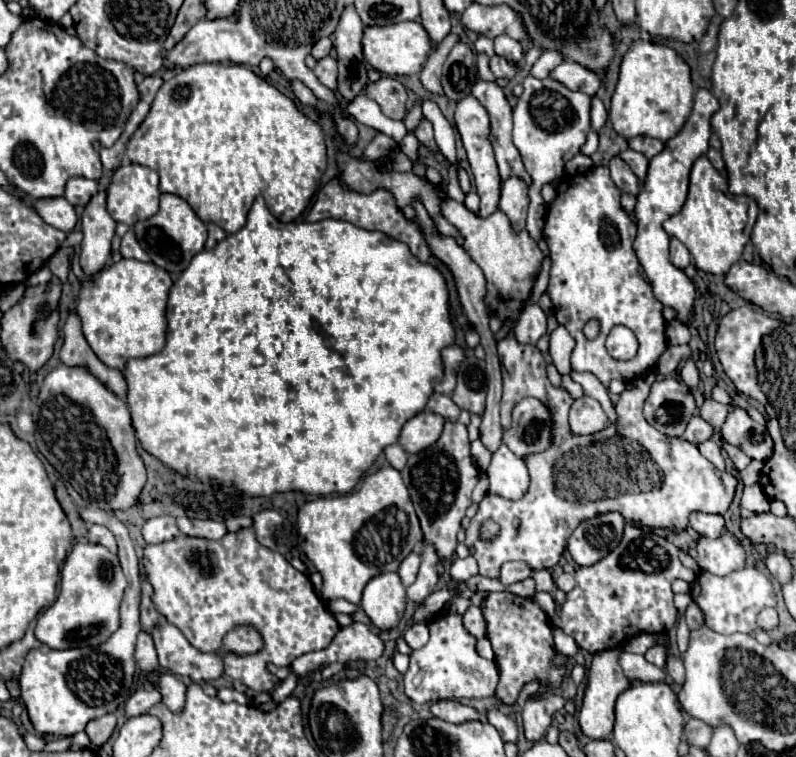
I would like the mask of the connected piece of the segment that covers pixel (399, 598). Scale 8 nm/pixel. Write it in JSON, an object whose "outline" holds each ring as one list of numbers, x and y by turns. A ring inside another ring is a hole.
{"outline":[[396,572,372,578,362,594,362,610,378,630,398,626,406,610,406,588]]}

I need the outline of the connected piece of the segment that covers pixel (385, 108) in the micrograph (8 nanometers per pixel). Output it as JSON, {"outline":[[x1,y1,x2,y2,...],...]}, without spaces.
{"outline":[[382,76,378,82,370,82,366,86,366,96,372,98,384,116,392,120,404,120,406,116,406,88,390,78]]}

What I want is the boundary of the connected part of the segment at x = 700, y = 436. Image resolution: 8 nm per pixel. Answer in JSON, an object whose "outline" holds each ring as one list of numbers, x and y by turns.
{"outline":[[692,416,692,420,690,420,686,432,682,434,682,438,684,438,686,442,700,444,700,442,706,442,706,440,712,436,712,432,714,432,714,430,712,430,712,426,710,426,706,420,702,420,700,416]]}

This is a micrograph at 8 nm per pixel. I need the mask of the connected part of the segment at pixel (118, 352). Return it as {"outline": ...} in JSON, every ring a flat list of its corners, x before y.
{"outline":[[80,249,74,250,71,268,81,284,76,312,94,354,98,354,106,366,116,370,124,370,130,358,158,354,166,344,166,302,172,286,168,272,152,262,146,264,124,258,88,278,82,274,79,256]]}

